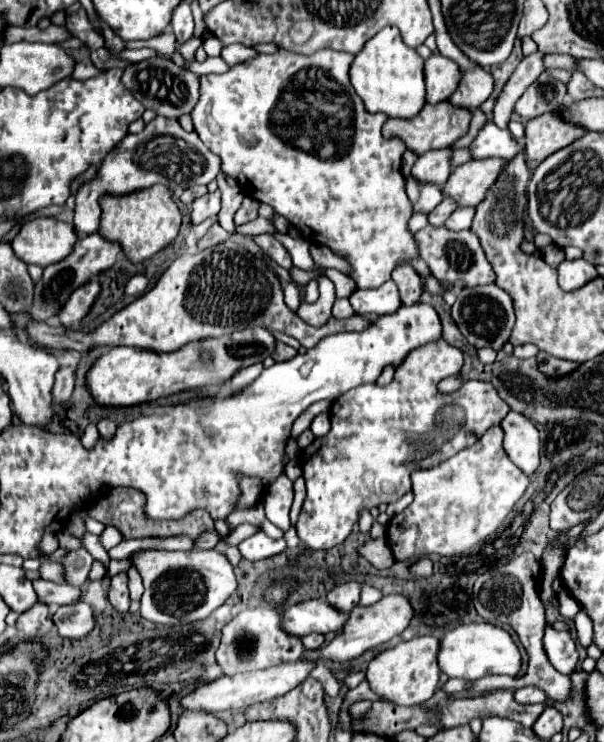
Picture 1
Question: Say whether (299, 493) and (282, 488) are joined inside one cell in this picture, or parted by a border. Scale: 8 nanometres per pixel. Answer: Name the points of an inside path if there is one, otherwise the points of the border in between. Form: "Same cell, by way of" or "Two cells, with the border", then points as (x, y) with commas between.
Two cells, with the border (291, 527), (289, 514), (294, 500), (293, 483)

